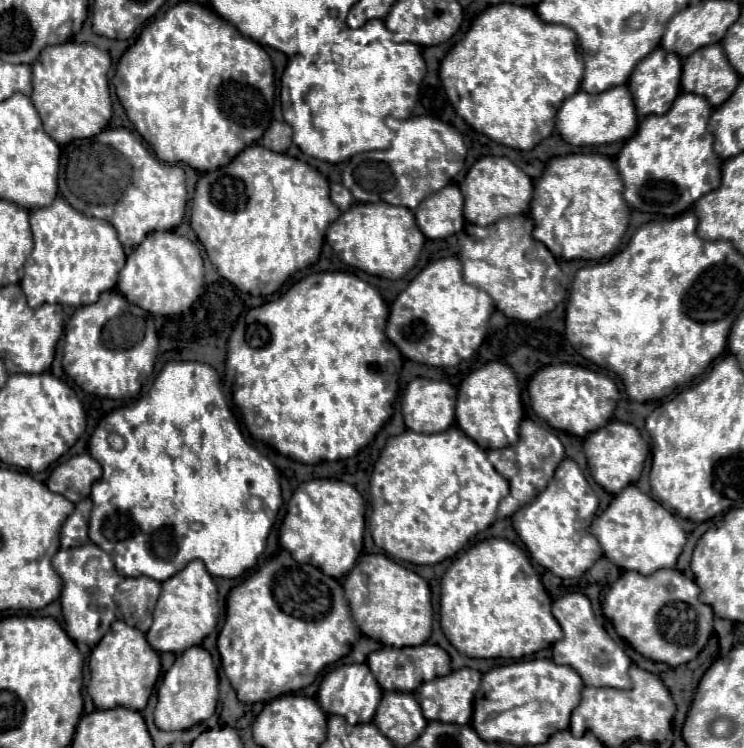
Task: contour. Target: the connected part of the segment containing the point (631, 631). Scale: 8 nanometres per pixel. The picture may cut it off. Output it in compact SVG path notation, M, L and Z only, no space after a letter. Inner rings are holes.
M662 568L650 576L622 572L604 594L602 610L618 636L630 642L636 652L654 662L680 666L694 660L712 634L714 612L698 600L698 594L700 588L674 568Z

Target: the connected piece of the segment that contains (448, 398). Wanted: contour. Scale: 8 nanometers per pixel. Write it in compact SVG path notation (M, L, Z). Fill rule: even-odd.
M416 378L402 398L404 424L414 432L444 432L454 424L456 390L448 382Z

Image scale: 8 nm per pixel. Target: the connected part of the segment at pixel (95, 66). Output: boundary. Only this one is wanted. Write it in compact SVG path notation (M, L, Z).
M75 41L44 48L40 58L32 64L34 92L32 102L42 118L44 130L60 146L76 138L90 138L102 132L112 116L112 100L108 92L108 52L96 46Z

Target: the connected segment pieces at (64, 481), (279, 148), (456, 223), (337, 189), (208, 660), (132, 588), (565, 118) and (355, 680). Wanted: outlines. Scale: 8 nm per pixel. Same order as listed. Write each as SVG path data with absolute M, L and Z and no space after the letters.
M78 454L72 456L70 460L58 464L46 486L56 492L66 496L70 502L80 502L90 496L90 486L94 480L102 476L100 464L90 456L90 454Z
M272 122L262 138L262 144L274 152L286 152L292 144L292 128L286 122Z
M448 184L428 196L414 212L418 228L426 238L442 240L464 228L464 198L456 184Z
M332 184L330 186L330 196L332 196L332 202L342 212L346 212L352 206L352 192L348 192L348 188L344 188L342 184Z
M192 646L182 652L172 668L164 674L158 688L158 704L154 720L160 730L188 730L198 722L208 720L218 704L218 672L212 656L202 646Z
M140 576L140 578L124 578L124 582L116 588L116 604L122 612L122 620L142 632L146 632L152 624L152 610L160 594L160 582Z
M616 86L600 94L588 94L584 90L578 90L574 96L564 100L556 116L556 128L560 136L574 146L596 146L596 144L628 140L632 132L636 132L636 126L638 118L628 86Z
M344 664L344 666L330 670L322 678L316 698L318 698L320 708L326 714L344 716L348 720L348 724L360 724L360 722L372 722L380 696L382 696L382 688L378 686L376 678L372 676L372 672L366 664Z

